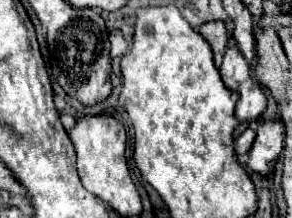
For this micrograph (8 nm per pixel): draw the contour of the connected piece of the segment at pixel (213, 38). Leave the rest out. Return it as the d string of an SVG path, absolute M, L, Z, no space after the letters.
M222 20L206 22L206 24L200 26L200 34L202 34L202 38L210 44L216 66L220 66L220 64L222 64L224 50L226 50L226 44L228 44L228 40L230 40L230 34L228 34L224 22L222 22Z

